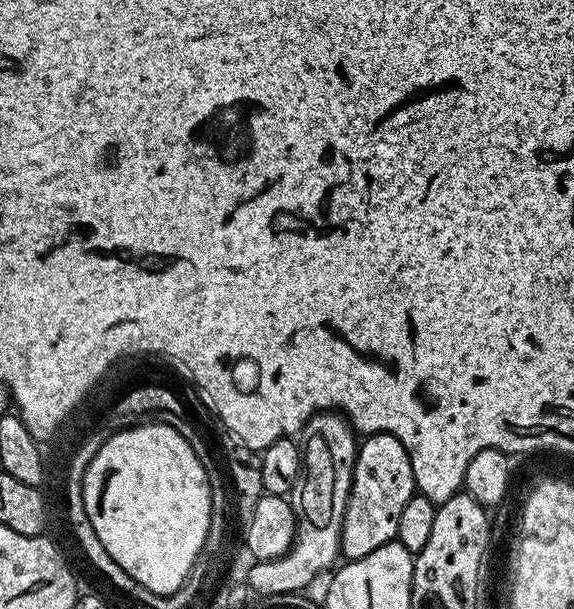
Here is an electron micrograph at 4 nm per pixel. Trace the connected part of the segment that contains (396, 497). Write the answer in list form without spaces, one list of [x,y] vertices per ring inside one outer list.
[[[385,432],[367,437],[359,445],[356,454],[352,489],[342,522],[340,550],[343,559],[366,558],[366,554],[374,554],[378,546],[393,543],[396,540],[398,518],[402,518],[402,509],[416,491],[414,470],[399,438]]]

